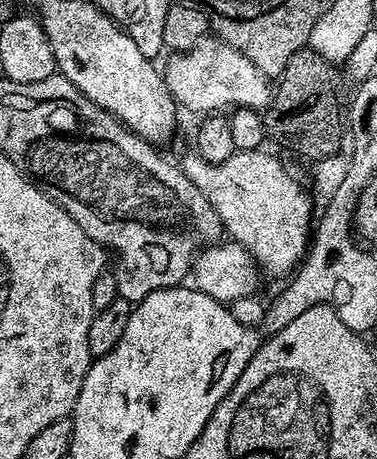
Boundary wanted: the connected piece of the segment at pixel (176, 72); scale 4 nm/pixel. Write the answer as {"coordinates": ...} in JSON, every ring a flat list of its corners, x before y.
{"coordinates":[[203,38,194,48,171,55,168,67,162,73,173,98,181,107,193,110,199,116,208,116,213,112,224,112,229,108,247,108,263,111,271,103,273,87,268,87,269,75,264,74,242,52,220,38]]}

